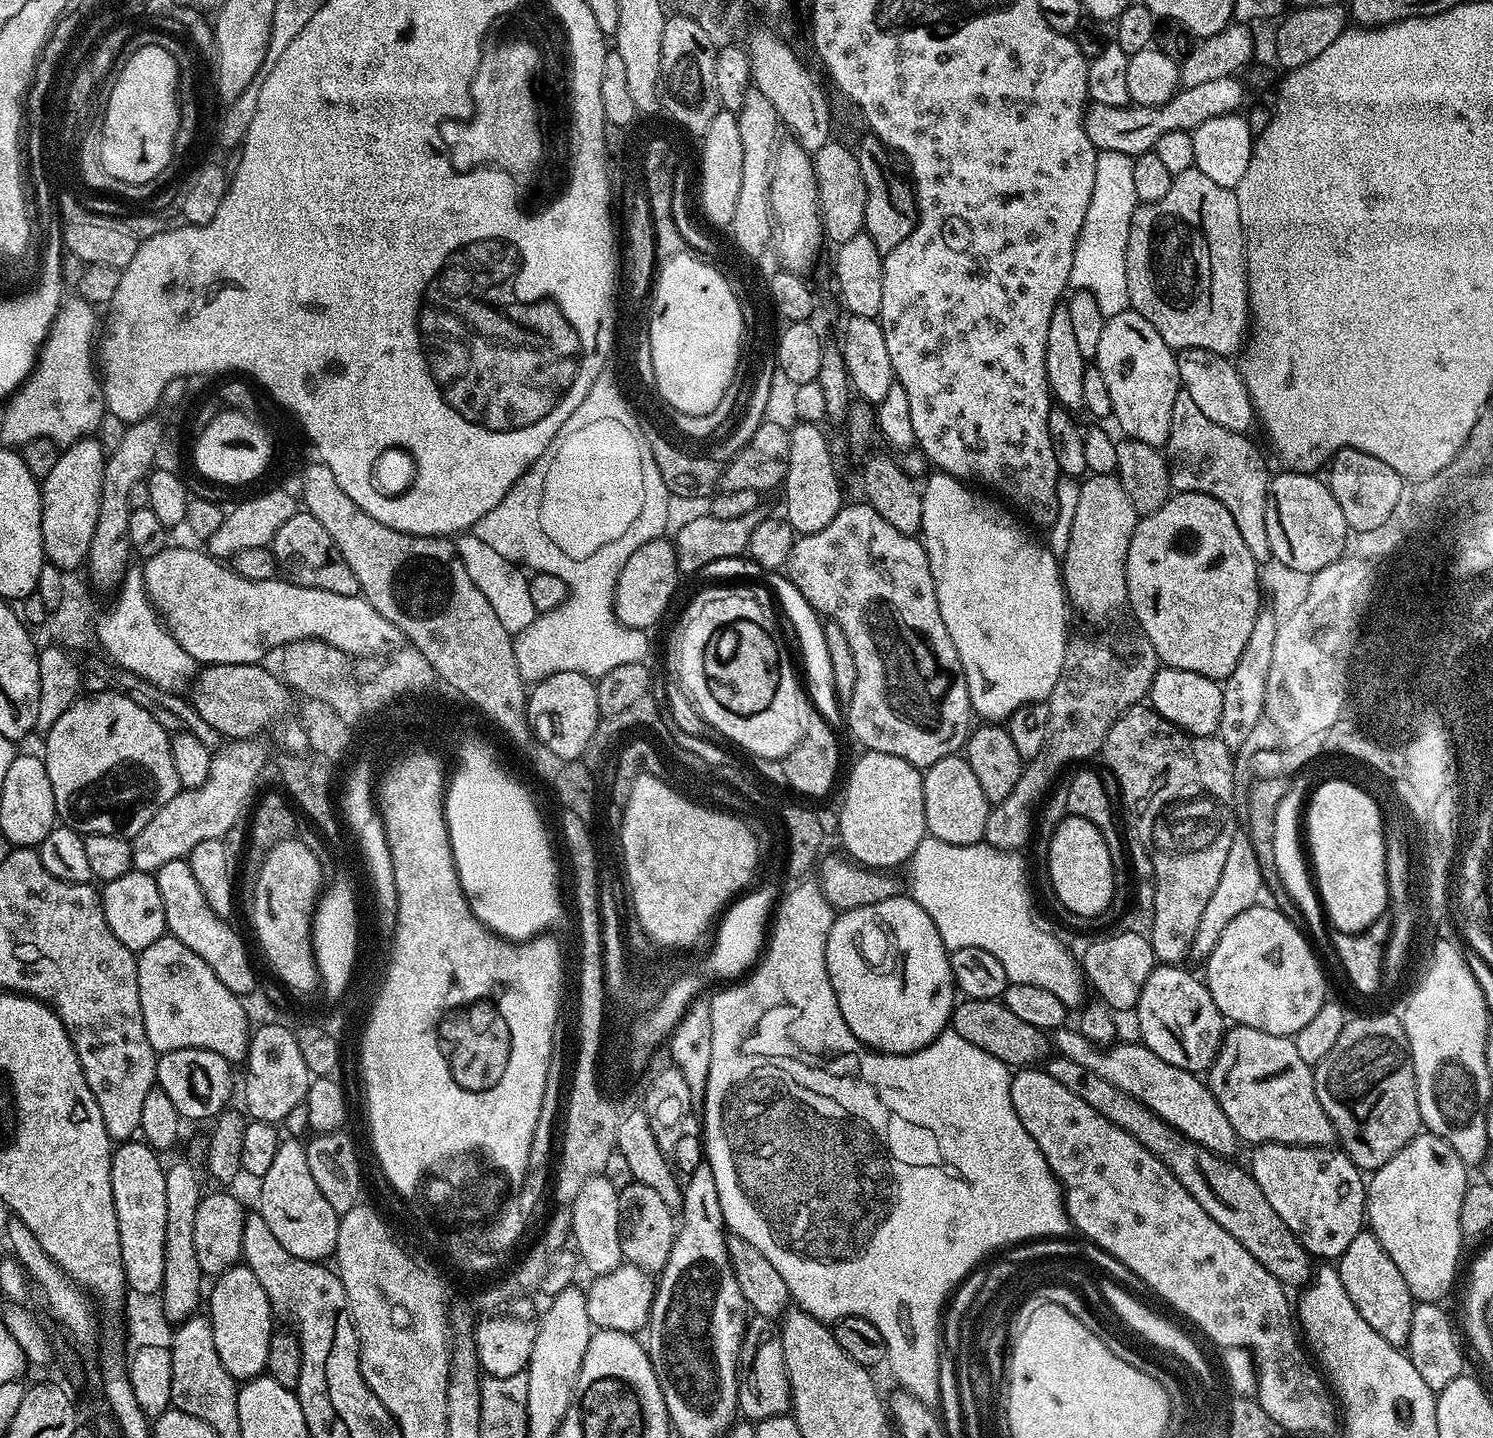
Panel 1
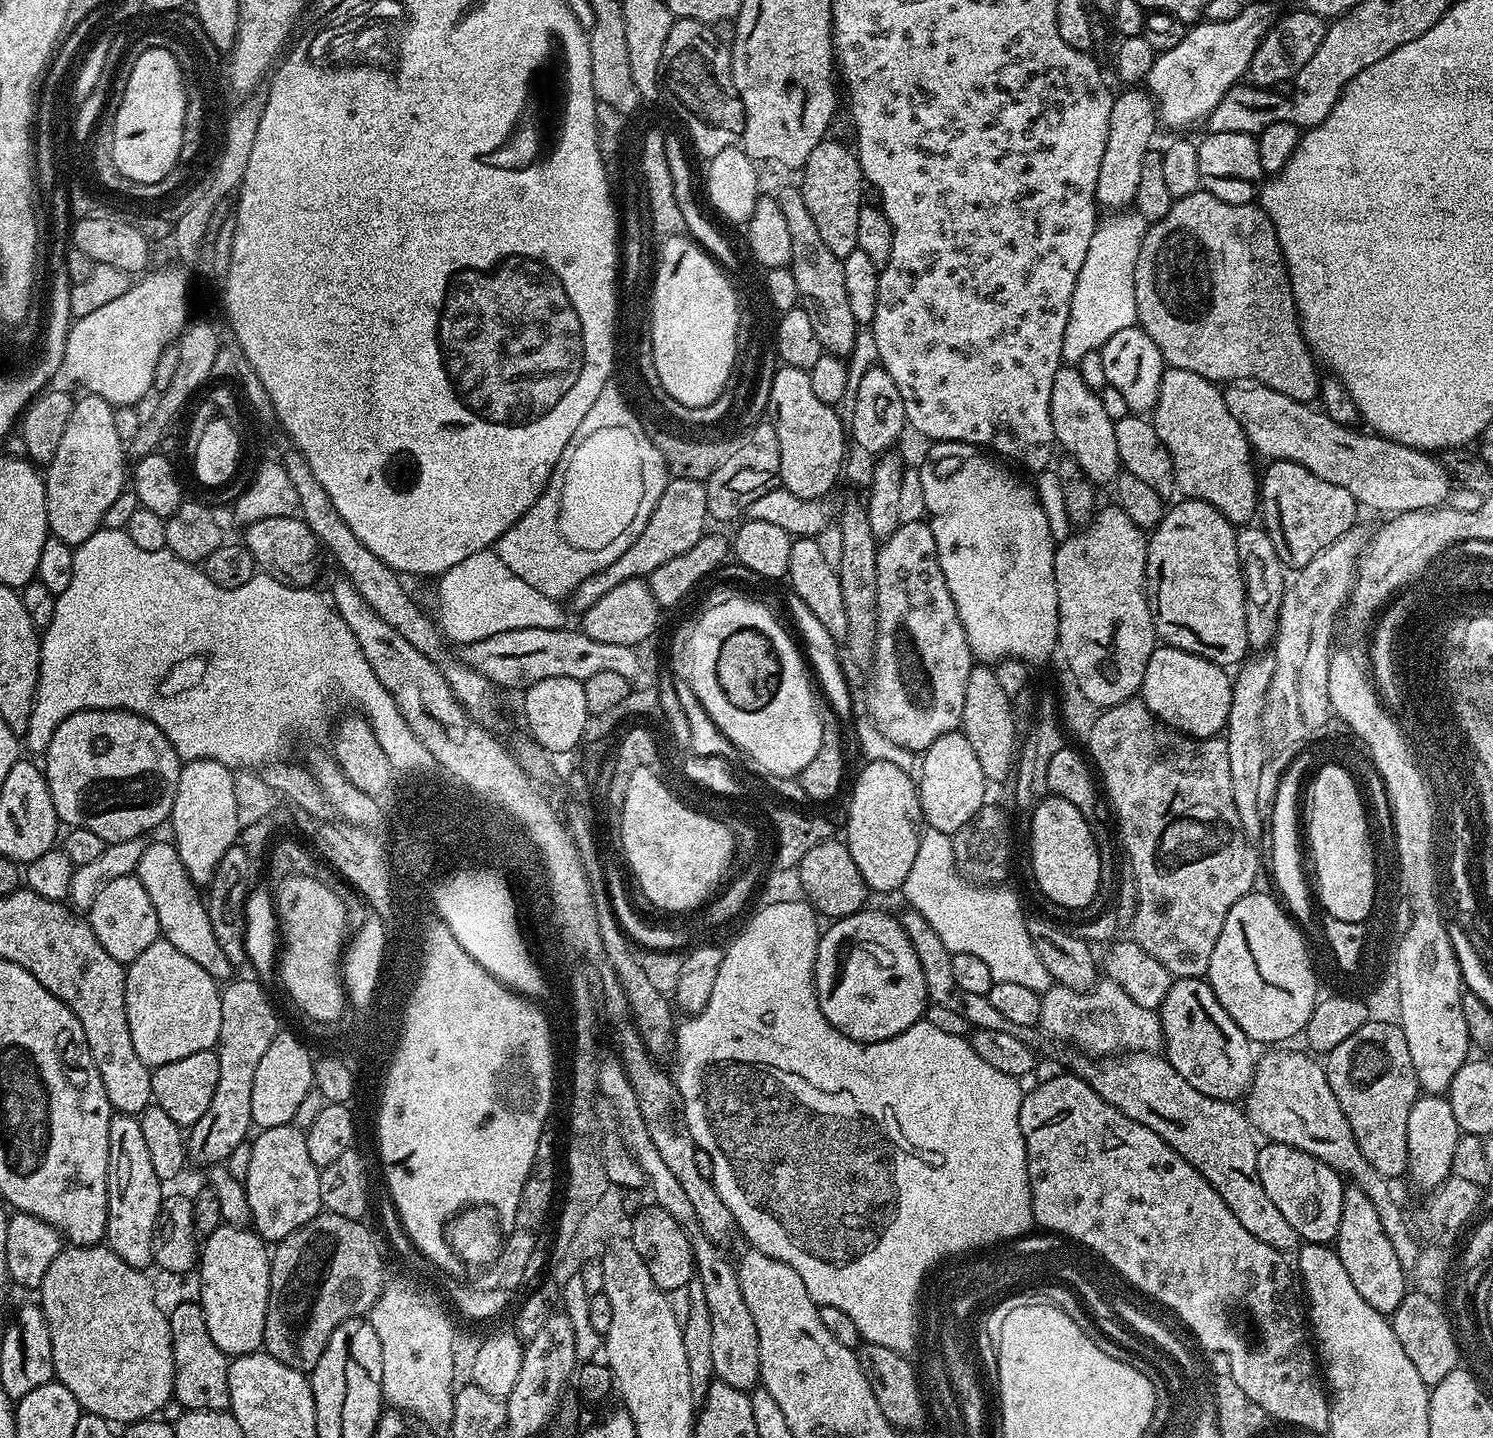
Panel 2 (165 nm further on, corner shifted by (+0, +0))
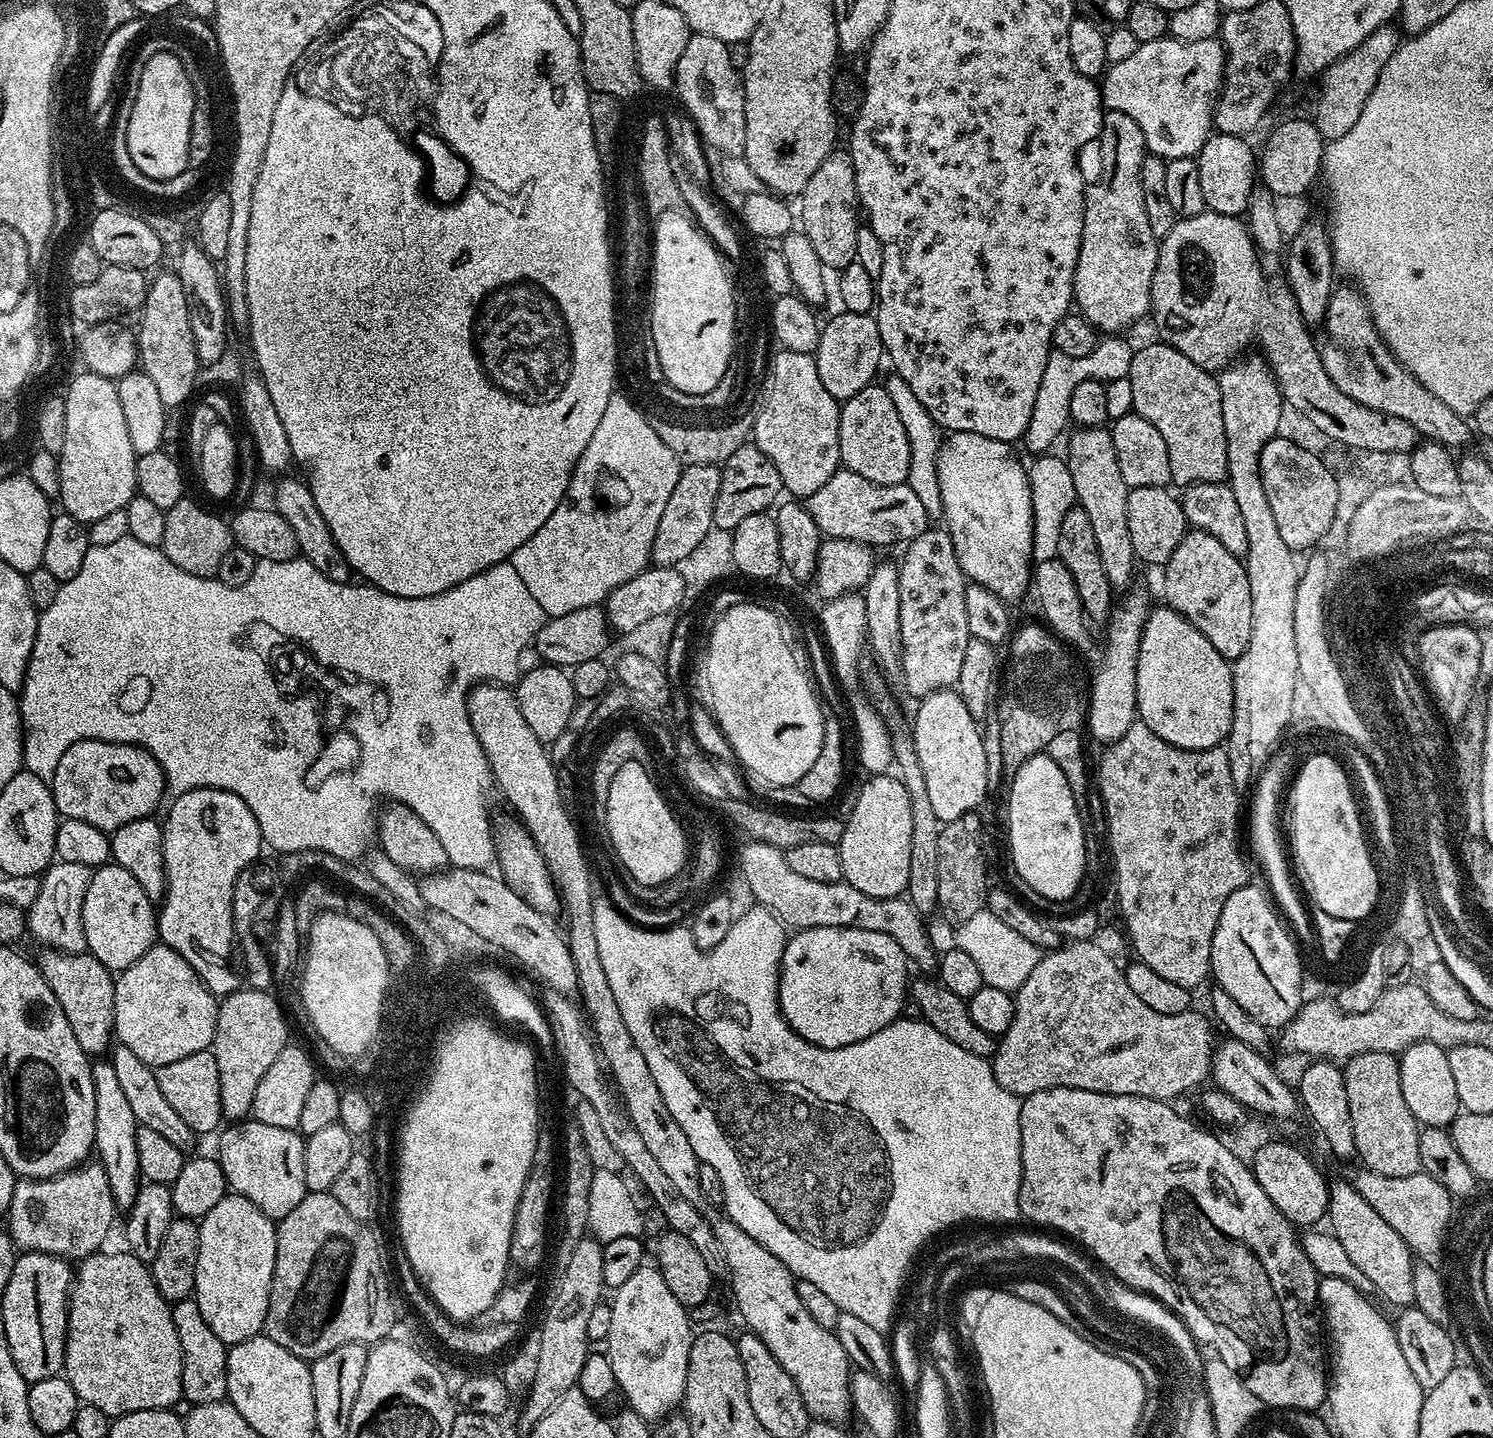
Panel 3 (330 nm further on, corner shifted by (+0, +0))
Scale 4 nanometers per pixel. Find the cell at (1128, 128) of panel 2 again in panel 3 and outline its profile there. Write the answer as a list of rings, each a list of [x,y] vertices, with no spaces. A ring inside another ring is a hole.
[[[1105,111],[1104,125],[1098,137],[1098,145],[1100,144],[1100,164],[1104,169],[1100,172],[1100,181],[1097,184],[1089,183],[1084,193],[1084,225],[1082,226],[1082,242],[1080,243],[1080,253],[1078,254],[1078,266],[1074,274],[1074,286],[1072,294],[1074,297],[1075,307],[1085,320],[1088,320],[1093,327],[1104,334],[1120,334],[1123,328],[1128,328],[1131,324],[1136,324],[1140,319],[1149,315],[1152,307],[1152,279],[1154,278],[1154,270],[1158,262],[1158,250],[1160,245],[1158,237],[1150,230],[1150,221],[1146,219],[1146,202],[1142,202],[1142,162],[1146,155],[1144,147],[1144,139],[1142,138],[1142,130],[1138,130],[1138,122],[1134,122],[1134,118],[1129,118],[1127,114],[1118,114],[1117,112]]]

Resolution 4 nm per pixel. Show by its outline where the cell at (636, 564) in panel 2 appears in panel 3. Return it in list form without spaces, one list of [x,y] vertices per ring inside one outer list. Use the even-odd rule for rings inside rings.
[[[688,464],[681,469],[654,536],[651,561],[657,567],[675,567],[700,545],[714,526],[713,504],[718,496],[720,482],[720,468],[715,464]]]

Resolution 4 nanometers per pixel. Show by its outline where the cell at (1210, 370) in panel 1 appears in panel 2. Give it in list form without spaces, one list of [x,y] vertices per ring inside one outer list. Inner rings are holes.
[[[1256,380],[1233,381],[1227,385],[1223,393],[1227,408],[1242,426],[1249,447],[1257,455],[1260,453],[1269,461],[1298,462],[1299,465],[1306,466],[1312,474],[1317,474],[1318,478],[1325,478],[1326,482],[1342,486],[1361,507],[1366,506],[1372,510],[1388,512],[1387,514],[1397,514],[1435,509],[1449,499],[1452,492],[1451,476],[1445,470],[1443,463],[1431,453],[1396,443],[1370,432],[1360,434],[1356,432],[1357,429],[1334,422],[1321,409],[1272,390]]]

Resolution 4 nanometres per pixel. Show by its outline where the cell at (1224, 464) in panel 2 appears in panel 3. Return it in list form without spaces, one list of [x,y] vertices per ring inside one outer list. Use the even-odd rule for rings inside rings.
[[[1163,342],[1137,347],[1127,376],[1134,394],[1132,411],[1151,422],[1166,442],[1172,484],[1221,483],[1228,475],[1226,429],[1222,427],[1220,381],[1190,362],[1182,350]]]

